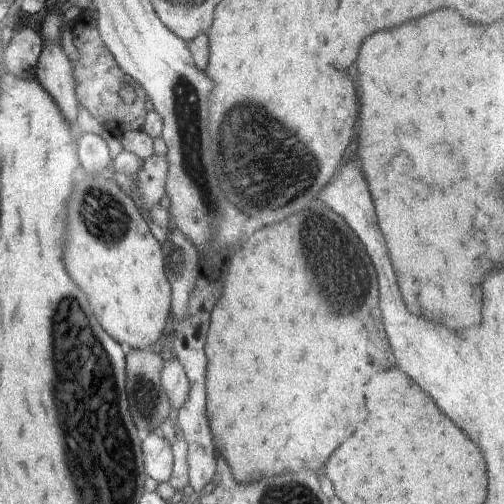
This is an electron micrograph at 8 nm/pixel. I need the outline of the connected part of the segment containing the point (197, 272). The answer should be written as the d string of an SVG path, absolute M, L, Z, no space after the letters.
M171 227L170 236L161 245L165 259L165 274L171 286L172 322L184 320L190 294L202 281L203 273L194 244L180 230Z

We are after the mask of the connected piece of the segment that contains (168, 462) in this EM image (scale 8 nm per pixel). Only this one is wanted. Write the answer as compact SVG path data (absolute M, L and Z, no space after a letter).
M152 430L142 439L141 448L146 476L154 478L158 484L168 483L173 466L170 442L161 431Z

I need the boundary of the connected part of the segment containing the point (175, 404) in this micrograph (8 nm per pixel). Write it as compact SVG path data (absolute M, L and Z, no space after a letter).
M166 348L162 351L165 356L165 363L164 368L162 368L161 382L168 395L171 410L177 413L182 408L182 404L188 400L190 384L178 359L171 355Z

